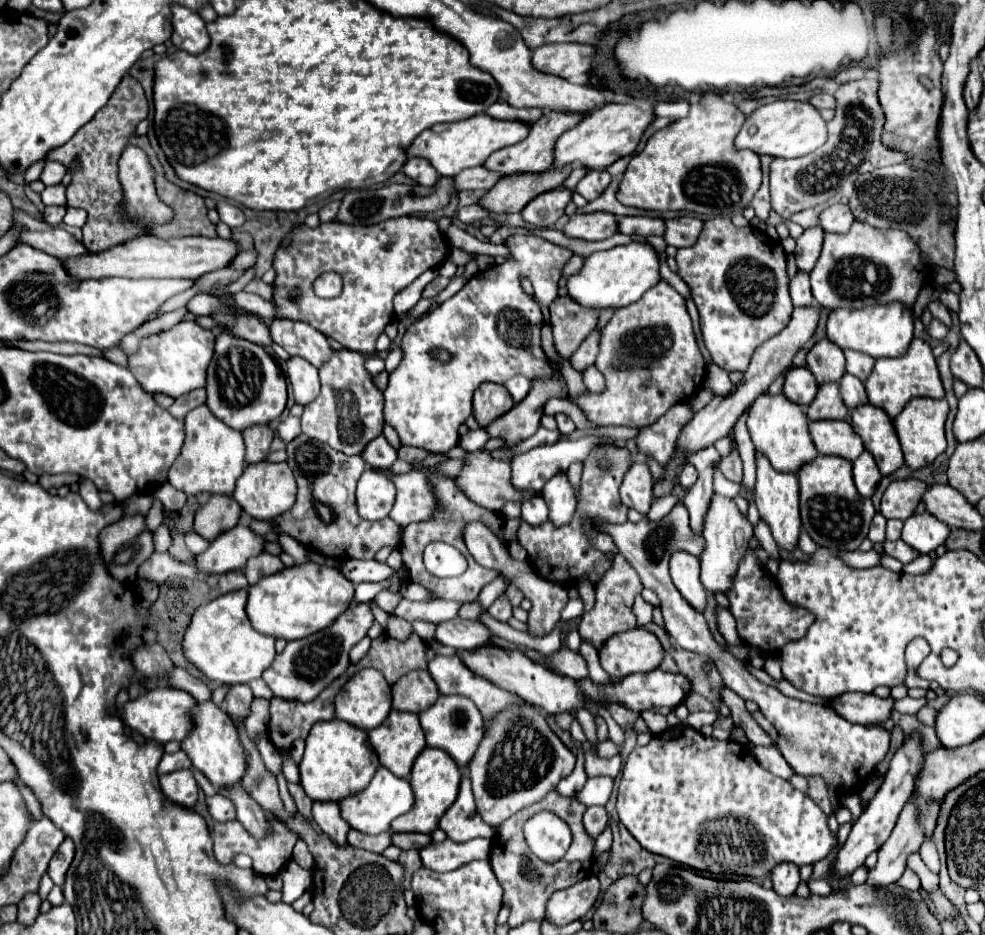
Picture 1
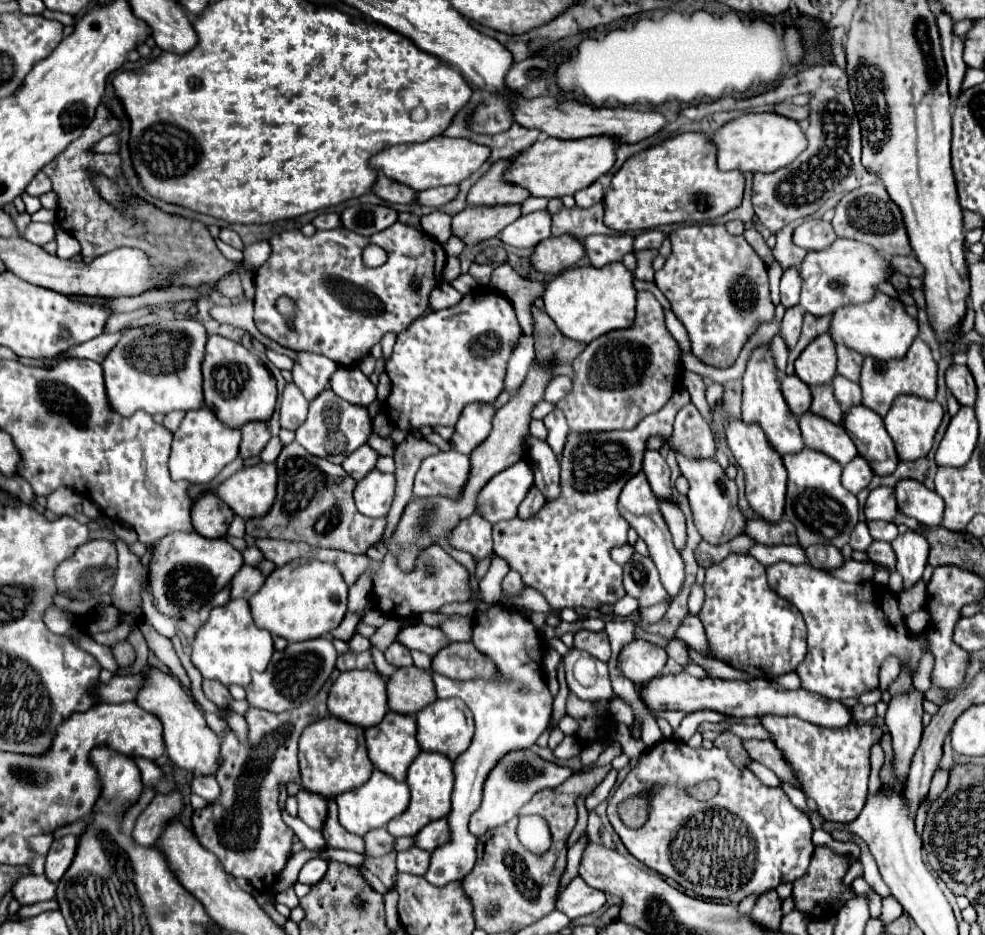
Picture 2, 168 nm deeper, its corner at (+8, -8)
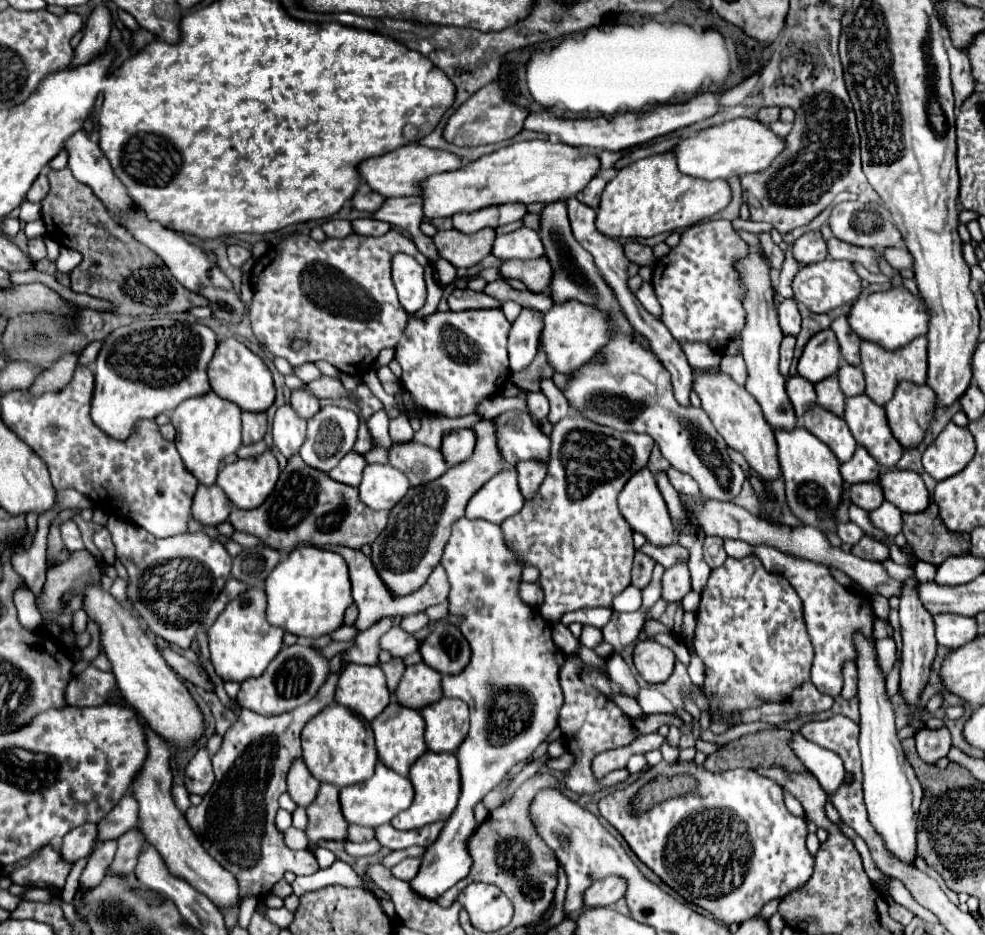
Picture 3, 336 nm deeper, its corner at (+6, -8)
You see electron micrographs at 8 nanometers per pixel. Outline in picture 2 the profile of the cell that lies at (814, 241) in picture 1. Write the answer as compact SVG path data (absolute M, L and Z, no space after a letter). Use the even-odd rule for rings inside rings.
M790 268L784 272L780 280L780 302L784 308L794 308L798 306L798 298L800 298L798 268Z

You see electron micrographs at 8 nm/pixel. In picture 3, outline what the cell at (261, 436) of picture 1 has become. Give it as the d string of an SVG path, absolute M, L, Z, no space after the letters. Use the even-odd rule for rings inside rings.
M244 412L242 414L242 444L260 442L266 434L266 414L264 412Z

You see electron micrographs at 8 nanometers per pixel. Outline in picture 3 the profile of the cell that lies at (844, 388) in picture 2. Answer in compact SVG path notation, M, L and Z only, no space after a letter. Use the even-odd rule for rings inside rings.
M842 364L838 370L838 380L842 392L848 398L864 394L864 374L860 368L850 368L850 364Z

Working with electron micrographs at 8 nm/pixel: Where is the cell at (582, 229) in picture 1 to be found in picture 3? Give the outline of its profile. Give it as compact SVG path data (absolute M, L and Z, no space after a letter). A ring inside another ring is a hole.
M540 256L538 260L506 260L500 266L500 274L504 278L516 278L524 282L532 292L546 292L554 272L550 268L550 260Z

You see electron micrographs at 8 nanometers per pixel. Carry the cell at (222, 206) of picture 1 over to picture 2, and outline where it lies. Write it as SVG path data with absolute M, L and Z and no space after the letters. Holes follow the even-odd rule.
M222 228L222 232L220 232L220 240L226 242L226 244L230 244L230 246L234 246L234 248L238 248L238 250L244 248L240 236L238 236L234 230L230 230L230 228Z

